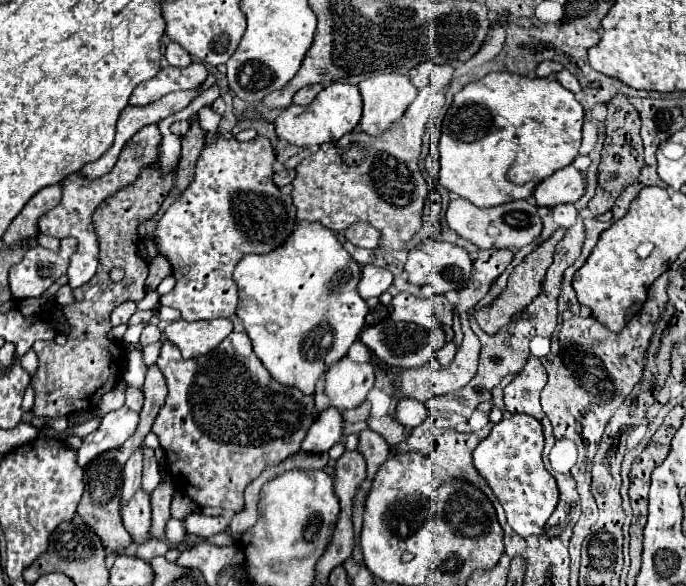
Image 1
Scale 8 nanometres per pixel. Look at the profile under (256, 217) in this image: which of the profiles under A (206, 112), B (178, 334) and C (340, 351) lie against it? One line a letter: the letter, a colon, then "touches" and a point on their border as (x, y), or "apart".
A: touches (212, 141)
B: touches (207, 319)
C: touches (253, 252)

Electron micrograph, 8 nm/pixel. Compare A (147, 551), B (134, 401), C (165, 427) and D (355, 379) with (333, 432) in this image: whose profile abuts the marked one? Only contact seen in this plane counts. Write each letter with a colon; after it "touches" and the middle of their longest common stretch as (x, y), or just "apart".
A: apart
B: apart
C: touches (307, 431)
D: touches (336, 407)

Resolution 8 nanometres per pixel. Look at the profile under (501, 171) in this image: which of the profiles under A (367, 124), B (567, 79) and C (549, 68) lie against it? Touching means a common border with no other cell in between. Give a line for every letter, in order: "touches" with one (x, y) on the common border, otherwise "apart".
A: apart
B: touches (563, 85)
C: touches (545, 77)

